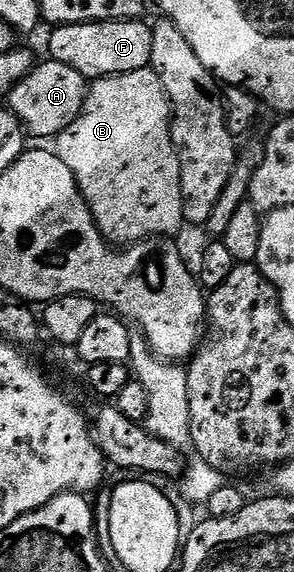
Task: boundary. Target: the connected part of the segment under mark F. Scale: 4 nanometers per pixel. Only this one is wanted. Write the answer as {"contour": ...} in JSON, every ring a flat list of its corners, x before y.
{"contour":[[143,19,95,20,89,24,62,24,51,29,47,55,53,60,78,70,89,81,102,76,117,76,130,70,142,70,150,65,152,29]]}

